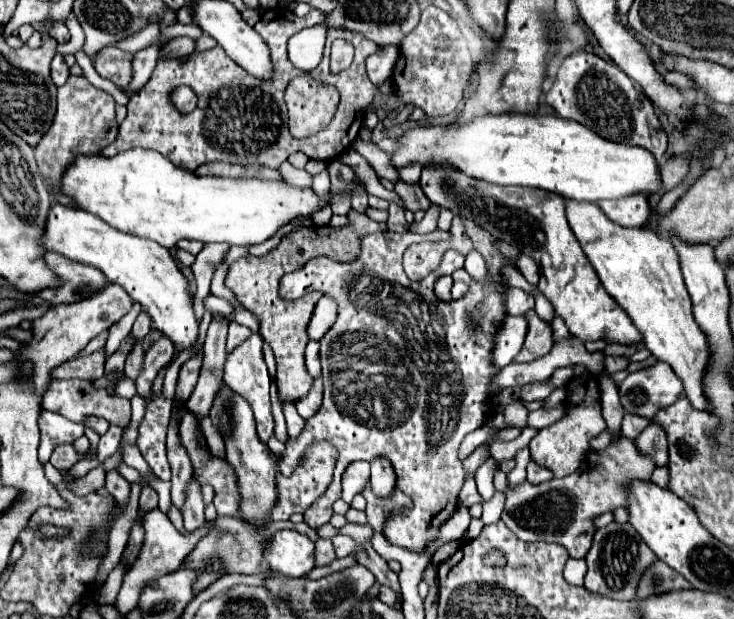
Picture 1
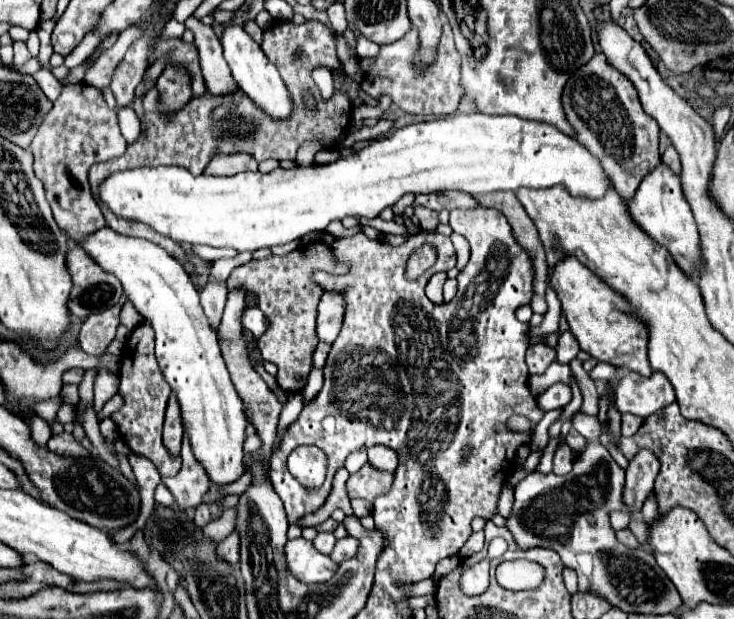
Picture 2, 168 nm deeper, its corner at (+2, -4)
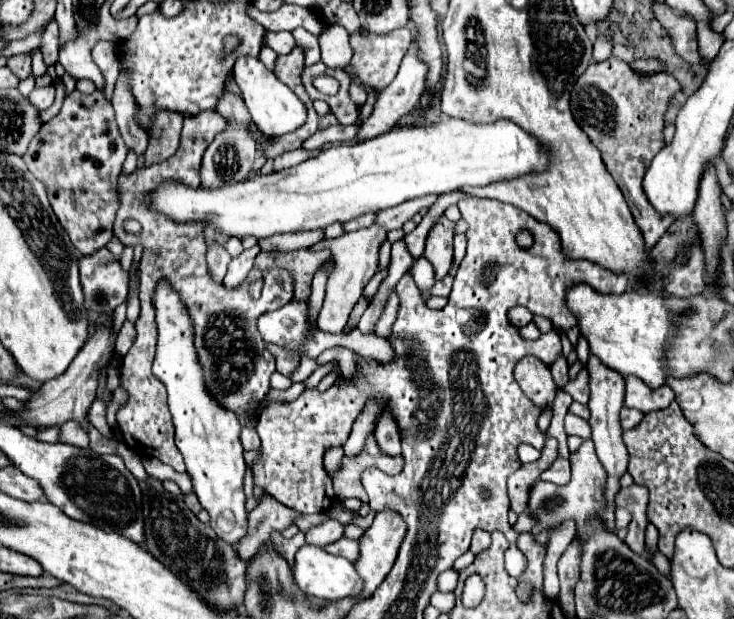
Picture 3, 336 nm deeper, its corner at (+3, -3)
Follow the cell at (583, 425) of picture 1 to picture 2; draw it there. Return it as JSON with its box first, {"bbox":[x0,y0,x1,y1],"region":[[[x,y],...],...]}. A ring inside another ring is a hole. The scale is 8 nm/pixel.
{"bbox":[552,445,574,475],"region":[[[560,445],[554,453],[554,467],[552,467],[552,473],[554,475],[566,475],[572,471],[572,463],[574,463],[574,457],[572,457],[572,451],[568,445]]]}

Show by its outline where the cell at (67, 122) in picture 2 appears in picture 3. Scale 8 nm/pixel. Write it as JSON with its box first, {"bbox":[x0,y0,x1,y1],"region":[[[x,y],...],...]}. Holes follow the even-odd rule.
{"bbox":[23,90,127,254],"region":[[[79,90],[69,92],[61,112],[41,126],[37,136],[31,140],[27,152],[23,154],[27,168],[33,172],[35,178],[39,178],[45,184],[55,216],[59,218],[73,246],[81,254],[93,254],[113,238],[113,214],[117,212],[117,192],[113,182],[117,182],[117,174],[121,174],[125,156],[127,146],[115,122],[113,106],[101,90],[95,90],[91,94],[83,94]]]}

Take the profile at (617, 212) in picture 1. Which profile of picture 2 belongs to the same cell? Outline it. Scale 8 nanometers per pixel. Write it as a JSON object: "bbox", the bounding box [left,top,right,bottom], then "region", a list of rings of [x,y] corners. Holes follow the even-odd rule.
{"bbox":[626,163,702,281],"region":[[[660,163],[654,171],[650,171],[636,195],[626,201],[628,203],[628,211],[632,215],[632,219],[658,243],[662,243],[670,255],[674,257],[674,261],[678,263],[678,267],[692,277],[694,281],[700,277],[700,269],[702,269],[702,259],[700,259],[700,241],[698,241],[698,229],[690,211],[690,205],[686,201],[686,197],[682,195],[682,183],[680,183],[680,175],[676,175],[668,165]]]}

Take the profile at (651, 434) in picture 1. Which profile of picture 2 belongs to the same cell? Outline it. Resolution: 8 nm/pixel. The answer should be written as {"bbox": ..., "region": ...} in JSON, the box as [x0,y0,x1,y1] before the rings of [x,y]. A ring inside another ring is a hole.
{"bbox":[622,451,660,515],"region":[[[640,451],[636,459],[630,461],[626,469],[626,487],[622,493],[622,503],[628,505],[632,515],[640,513],[644,501],[650,497],[658,467],[660,463],[650,451]]]}

